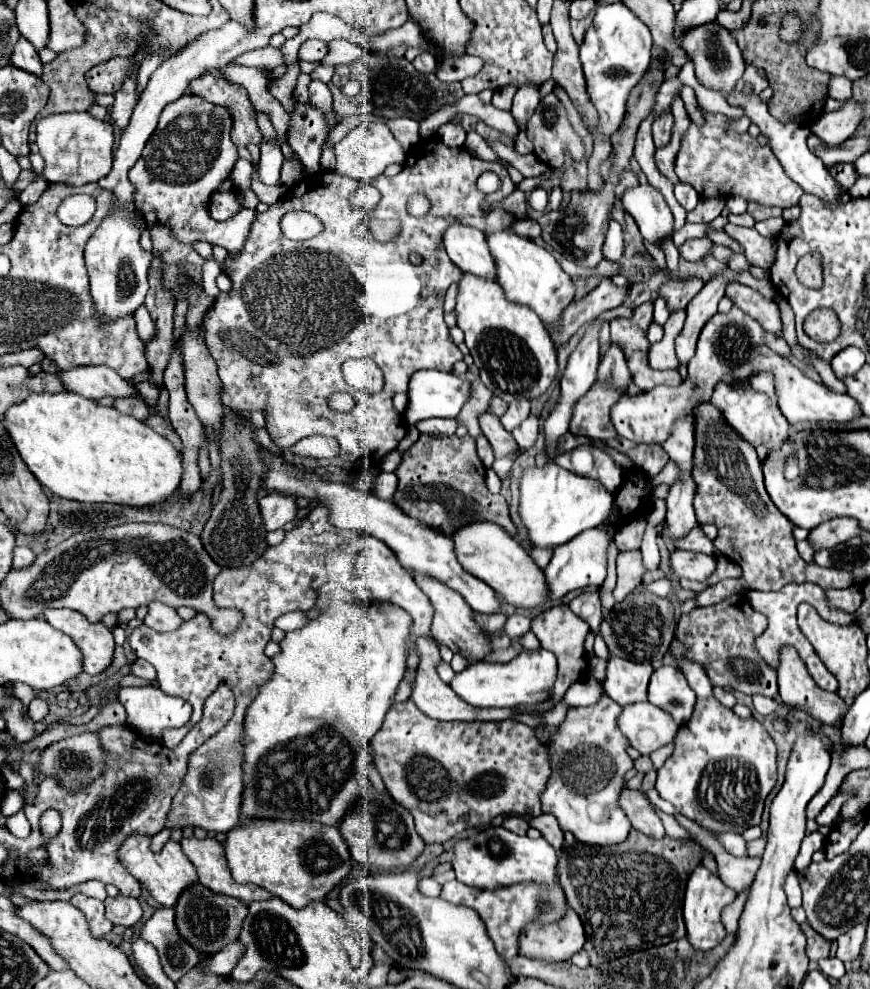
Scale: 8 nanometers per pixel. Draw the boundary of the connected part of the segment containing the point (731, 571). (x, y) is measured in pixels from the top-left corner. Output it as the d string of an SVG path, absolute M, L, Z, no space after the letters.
M720 558L714 576L710 576L710 578L706 580L706 584L712 586L712 584L724 580L724 578L740 578L740 576L742 576L742 568L738 568L738 564L730 562L728 558Z

